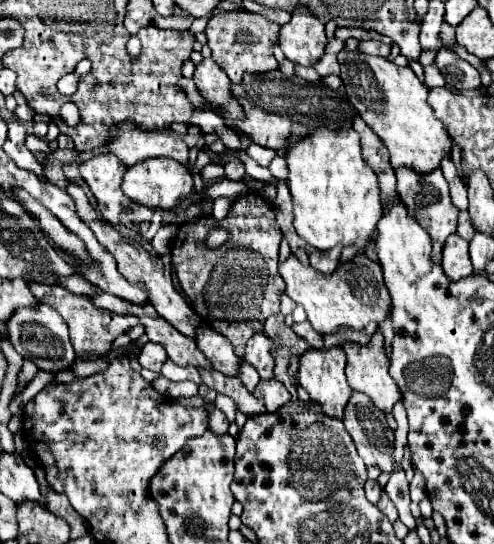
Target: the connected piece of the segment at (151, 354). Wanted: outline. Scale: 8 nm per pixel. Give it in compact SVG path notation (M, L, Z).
M148 342L148 344L144 344L138 360L140 360L140 366L142 368L148 368L152 372L160 372L160 368L168 360L168 356L166 356L164 348L160 348L160 344Z

